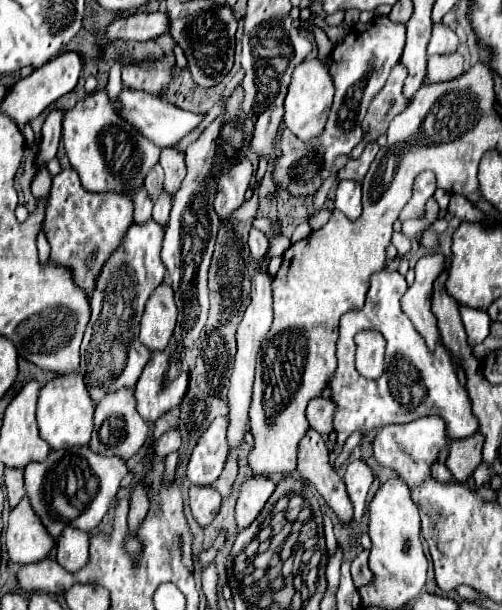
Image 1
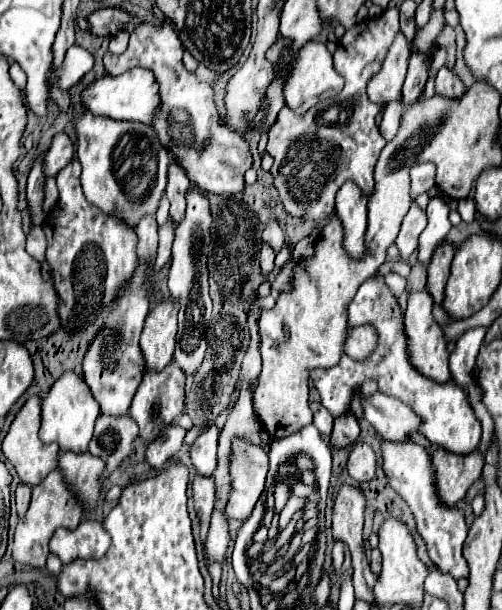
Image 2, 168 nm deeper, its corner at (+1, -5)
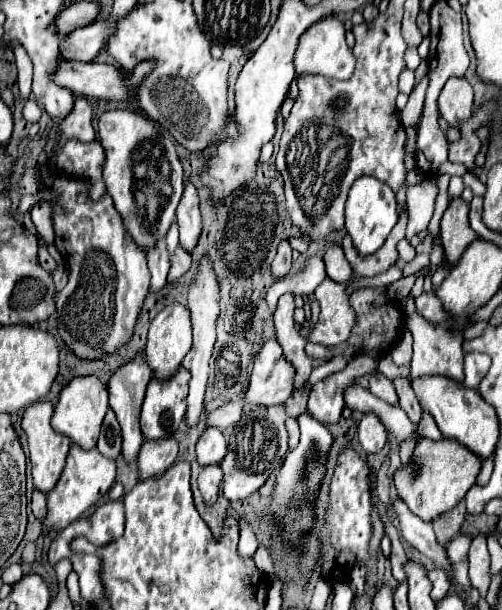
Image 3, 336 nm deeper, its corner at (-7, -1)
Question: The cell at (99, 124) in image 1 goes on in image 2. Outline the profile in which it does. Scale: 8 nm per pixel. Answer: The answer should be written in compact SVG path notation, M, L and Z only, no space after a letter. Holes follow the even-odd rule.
M90 111L76 121L76 155L82 163L82 189L90 203L108 215L122 219L128 227L136 227L144 215L154 215L168 181L168 165L172 155L160 145L152 127L134 121L114 121L98 117Z

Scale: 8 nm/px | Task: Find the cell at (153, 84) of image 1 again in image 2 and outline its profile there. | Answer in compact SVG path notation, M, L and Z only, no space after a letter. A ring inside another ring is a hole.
M140 23L130 35L130 43L122 55L112 55L106 51L104 67L110 75L122 75L138 65L154 71L160 85L160 99L168 103L168 115L174 109L174 119L154 119L152 127L158 133L160 143L178 159L190 181L206 191L218 195L232 195L244 189L244 173L252 165L252 155L248 151L246 139L232 131L220 117L214 103L214 87L210 83L198 81L192 71L182 63L184 45L172 23Z

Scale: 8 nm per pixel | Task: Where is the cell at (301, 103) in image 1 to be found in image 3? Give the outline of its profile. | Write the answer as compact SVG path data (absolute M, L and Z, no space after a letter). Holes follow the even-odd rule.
M328 15L320 21L316 21L302 37L300 37L300 45L296 51L296 75L322 75L328 79L350 79L350 75L354 73L354 65L356 59L350 51L350 47L346 45L344 39L344 25L340 19L336 19L334 15Z

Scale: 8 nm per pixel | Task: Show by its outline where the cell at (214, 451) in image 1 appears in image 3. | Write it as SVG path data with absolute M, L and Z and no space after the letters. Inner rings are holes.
M208 427L196 445L196 455L200 465L220 465L226 455L226 439L222 431Z

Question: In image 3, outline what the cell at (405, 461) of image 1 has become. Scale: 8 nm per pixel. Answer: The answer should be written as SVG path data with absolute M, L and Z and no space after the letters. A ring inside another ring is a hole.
M382 373L370 375L370 393L378 395L378 399L384 399L392 407L398 407L398 395L396 395L394 383L390 379L386 379Z

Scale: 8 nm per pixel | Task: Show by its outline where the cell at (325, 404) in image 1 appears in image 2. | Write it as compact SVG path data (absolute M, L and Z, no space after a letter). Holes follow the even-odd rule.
M312 401L310 403L310 407L312 407L312 413L314 413L314 425L318 427L318 431L322 433L322 437L330 437L330 433L332 433L332 417L330 417L330 411L320 403L320 401Z

